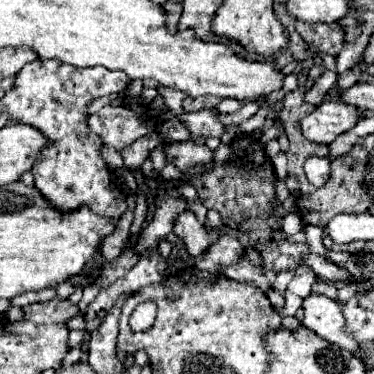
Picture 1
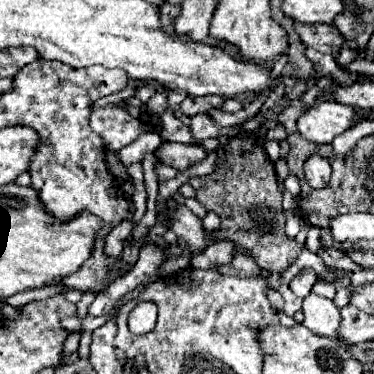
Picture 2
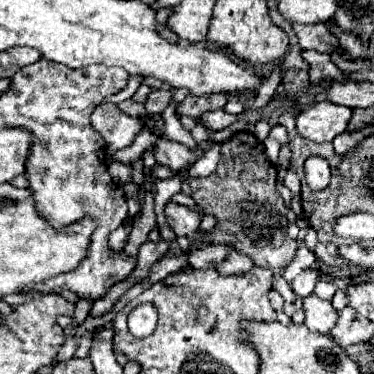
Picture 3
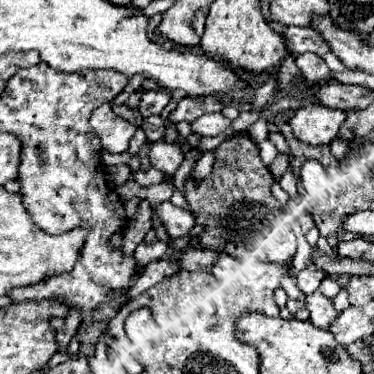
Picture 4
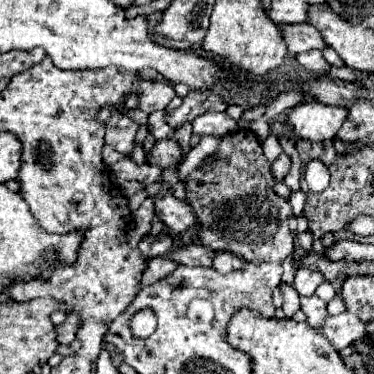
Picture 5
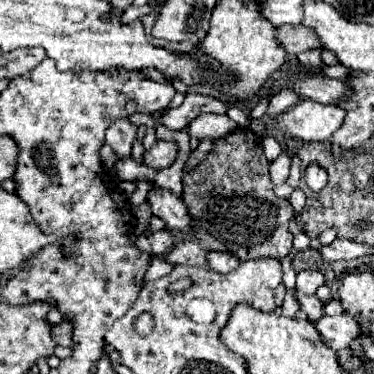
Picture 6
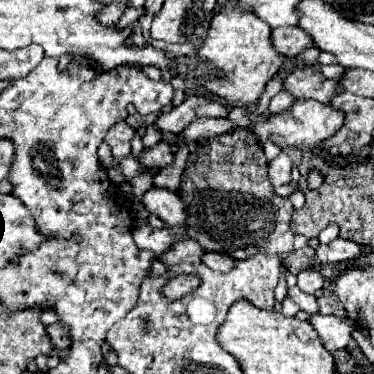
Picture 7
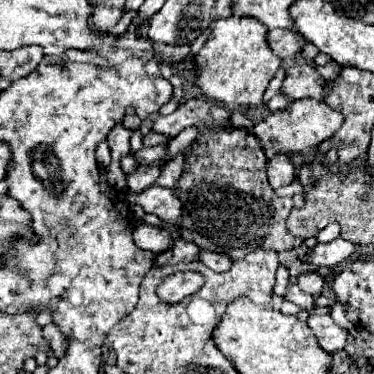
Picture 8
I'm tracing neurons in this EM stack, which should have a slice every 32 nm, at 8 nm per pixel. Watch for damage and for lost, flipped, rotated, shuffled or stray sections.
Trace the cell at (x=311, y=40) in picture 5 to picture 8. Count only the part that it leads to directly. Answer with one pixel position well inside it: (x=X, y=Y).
(x=285, y=44)

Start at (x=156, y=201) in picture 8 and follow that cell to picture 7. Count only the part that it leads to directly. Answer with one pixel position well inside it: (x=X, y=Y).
(x=164, y=204)

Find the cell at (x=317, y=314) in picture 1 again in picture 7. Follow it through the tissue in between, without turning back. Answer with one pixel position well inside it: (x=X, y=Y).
(x=309, y=304)

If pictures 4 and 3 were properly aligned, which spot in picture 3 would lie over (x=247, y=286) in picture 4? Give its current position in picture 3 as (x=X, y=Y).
(x=244, y=290)

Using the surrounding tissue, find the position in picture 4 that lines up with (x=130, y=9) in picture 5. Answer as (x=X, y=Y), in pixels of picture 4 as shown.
(x=126, y=12)

